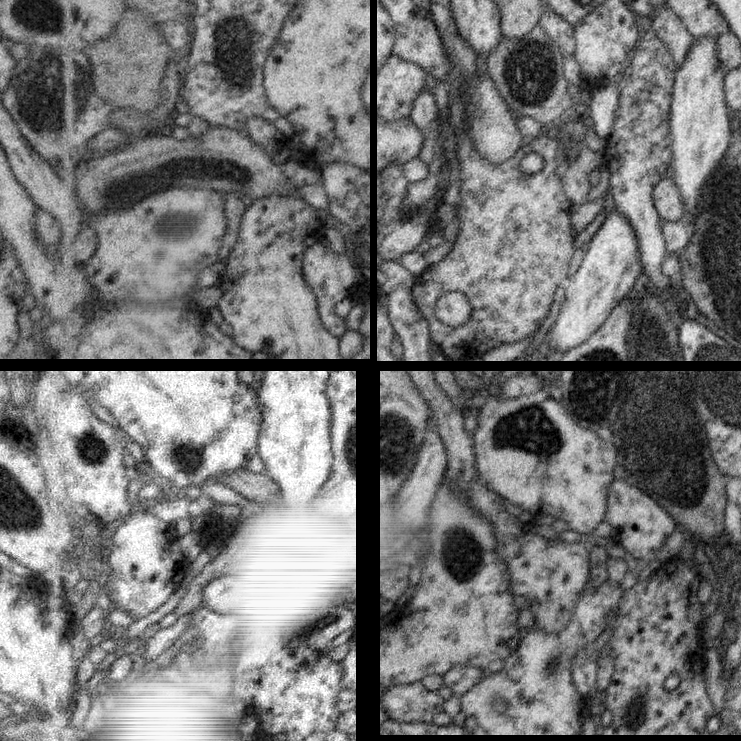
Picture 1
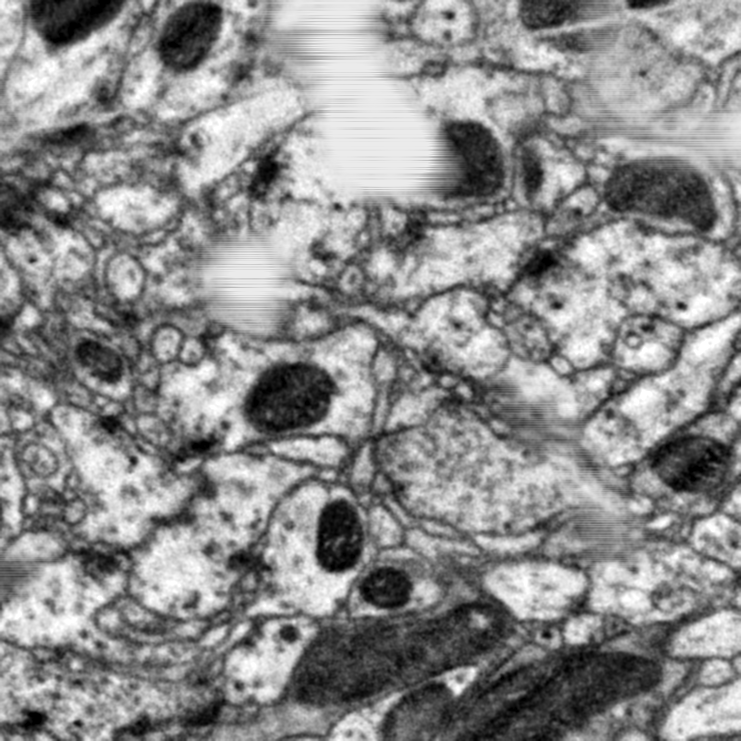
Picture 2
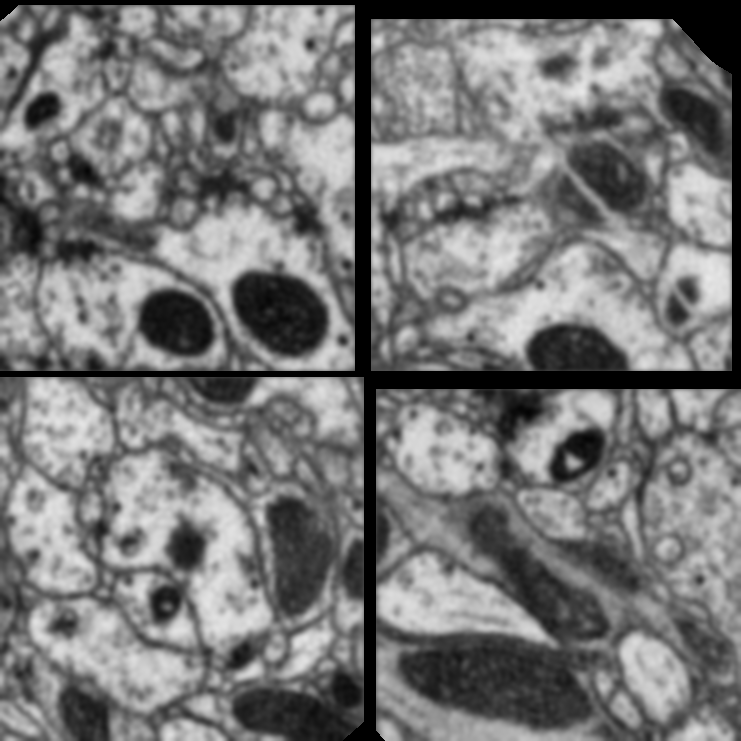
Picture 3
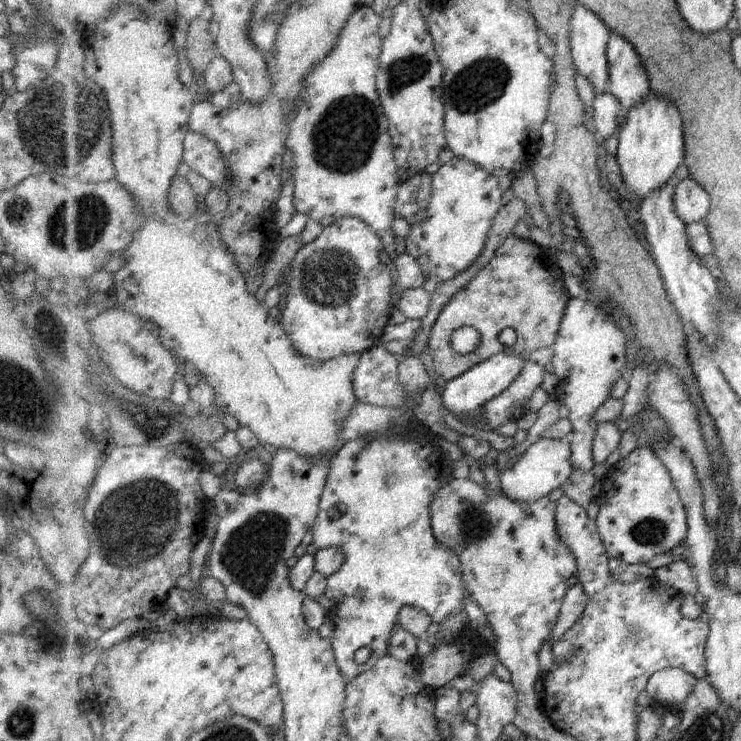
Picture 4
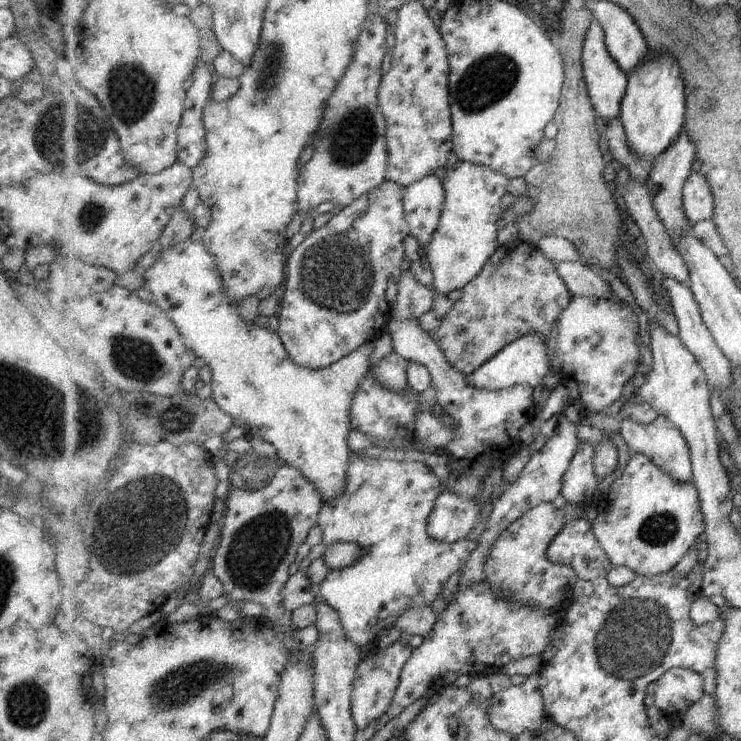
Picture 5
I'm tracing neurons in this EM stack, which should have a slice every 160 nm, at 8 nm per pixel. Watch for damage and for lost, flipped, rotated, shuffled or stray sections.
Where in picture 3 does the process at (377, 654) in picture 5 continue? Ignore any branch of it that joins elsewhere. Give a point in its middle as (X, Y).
(114, 135)

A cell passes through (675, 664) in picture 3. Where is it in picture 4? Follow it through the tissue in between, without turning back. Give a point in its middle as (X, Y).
(652, 142)

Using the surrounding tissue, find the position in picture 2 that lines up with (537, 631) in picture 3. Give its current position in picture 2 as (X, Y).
(473, 673)

